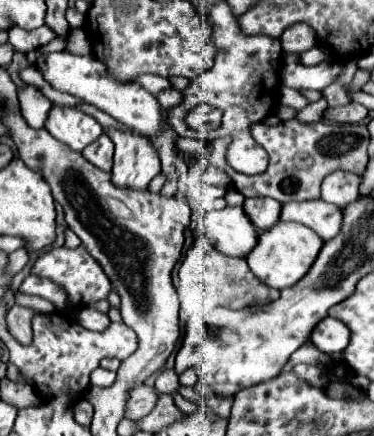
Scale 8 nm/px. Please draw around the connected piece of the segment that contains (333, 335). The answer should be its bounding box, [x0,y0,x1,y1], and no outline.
[311,317,349,353]

